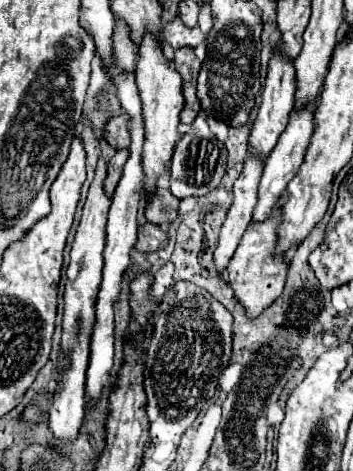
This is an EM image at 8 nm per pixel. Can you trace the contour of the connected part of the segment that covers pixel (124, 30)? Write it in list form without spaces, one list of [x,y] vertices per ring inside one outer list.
[[[122,21],[114,25],[114,57],[122,69],[132,71],[136,65],[136,45],[128,39],[128,27]]]

